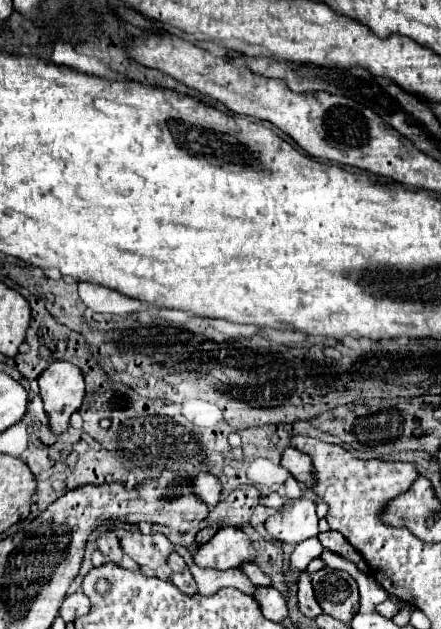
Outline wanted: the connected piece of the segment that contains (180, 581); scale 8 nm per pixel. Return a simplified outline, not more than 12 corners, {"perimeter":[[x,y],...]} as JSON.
{"perimeter":[[189,569],[173,573],[173,581],[185,595],[197,595],[197,583]]}

